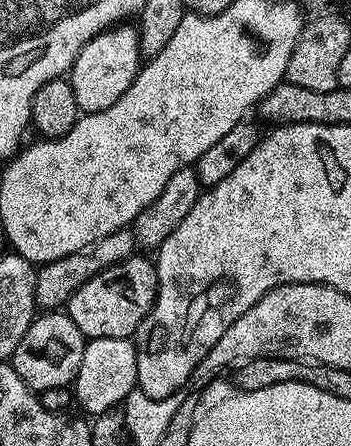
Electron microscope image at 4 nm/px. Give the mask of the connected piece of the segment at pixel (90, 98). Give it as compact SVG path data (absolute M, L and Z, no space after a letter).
M114 26L107 32L100 32L79 50L67 79L73 85L75 102L82 113L102 112L107 106L115 106L115 102L127 94L127 86L135 82L143 63L139 32L136 27L125 27Z

